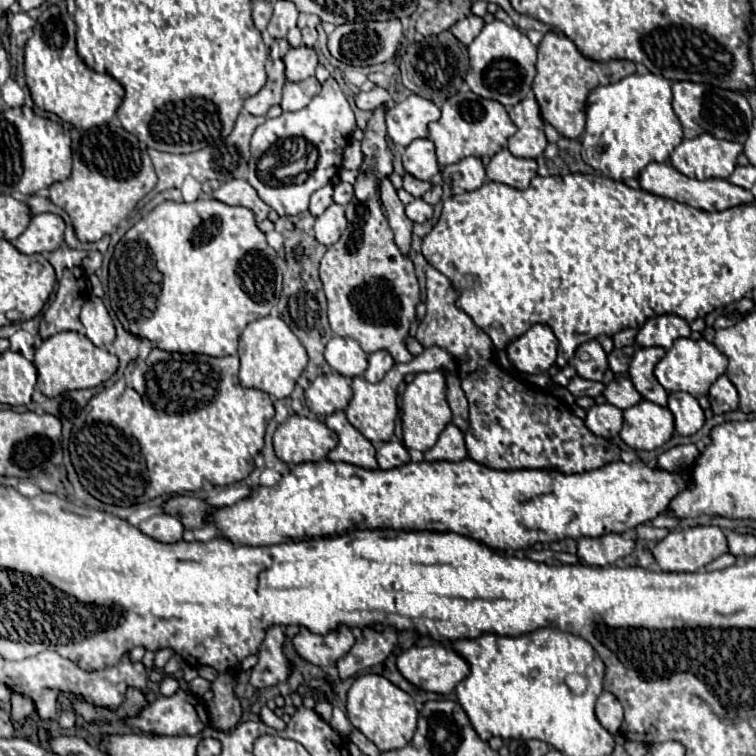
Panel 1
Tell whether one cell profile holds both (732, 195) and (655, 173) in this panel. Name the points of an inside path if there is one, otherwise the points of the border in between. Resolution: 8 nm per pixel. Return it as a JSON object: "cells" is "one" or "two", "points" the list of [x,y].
{"cells":"one","points":[[723,187],[705,186]]}

